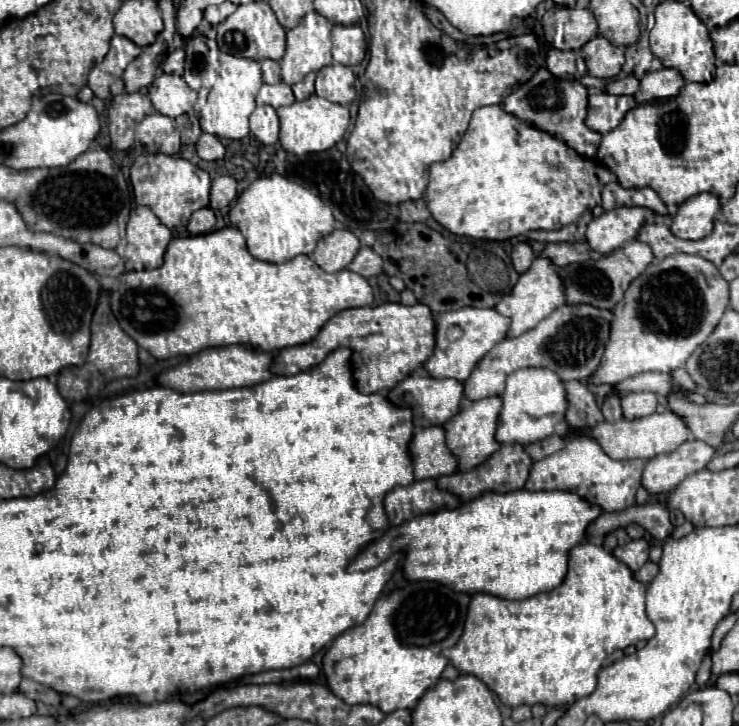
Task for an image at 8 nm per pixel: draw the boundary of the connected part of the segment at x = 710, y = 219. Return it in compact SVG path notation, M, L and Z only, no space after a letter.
M696 194L686 200L672 216L670 230L678 238L700 240L714 228L714 218L720 212L720 200L714 194Z

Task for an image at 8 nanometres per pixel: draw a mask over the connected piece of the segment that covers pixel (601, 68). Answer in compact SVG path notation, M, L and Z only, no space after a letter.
M596 36L580 50L582 58L586 60L586 68L596 78L614 78L624 66L624 52L622 48L610 44L602 36Z

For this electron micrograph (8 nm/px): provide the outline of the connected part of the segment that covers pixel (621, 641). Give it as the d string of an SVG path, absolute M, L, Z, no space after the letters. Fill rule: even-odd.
M582 542L570 552L564 582L550 592L540 592L520 602L510 602L492 594L474 594L468 606L464 634L454 648L444 652L444 656L448 656L462 674L484 680L506 706L544 704L568 708L596 690L596 678L608 654L654 638L656 628L644 612L644 598L646 586L634 578L634 572L624 562L616 560L602 546Z

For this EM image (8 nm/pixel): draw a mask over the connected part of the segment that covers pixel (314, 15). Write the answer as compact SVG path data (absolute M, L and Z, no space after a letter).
M308 12L296 28L286 32L286 54L280 60L282 80L286 84L292 86L308 72L318 72L328 64L332 26L334 24L318 12Z

